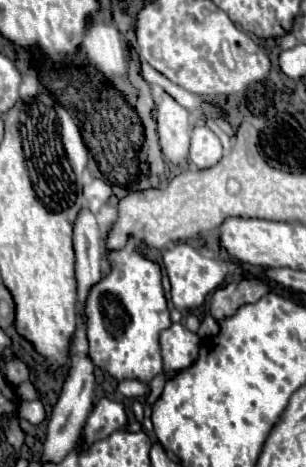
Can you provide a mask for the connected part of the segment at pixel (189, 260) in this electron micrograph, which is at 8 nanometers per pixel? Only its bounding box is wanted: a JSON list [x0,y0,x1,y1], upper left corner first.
[163,244,249,310]

